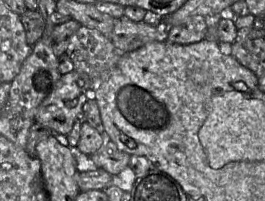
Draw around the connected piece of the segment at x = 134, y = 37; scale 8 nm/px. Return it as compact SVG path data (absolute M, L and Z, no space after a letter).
M123 16L116 20L110 40L121 53L132 52L150 42L166 41L169 28L163 21L155 25Z

